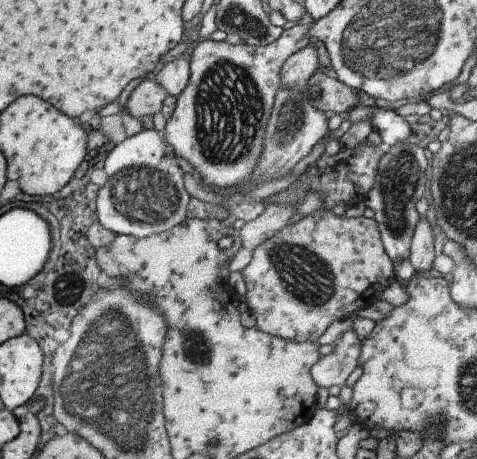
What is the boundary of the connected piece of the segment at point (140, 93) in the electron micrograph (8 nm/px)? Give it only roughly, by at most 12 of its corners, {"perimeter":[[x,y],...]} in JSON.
{"perimeter":[[142,80],[123,112],[139,120],[161,111],[167,91]]}

